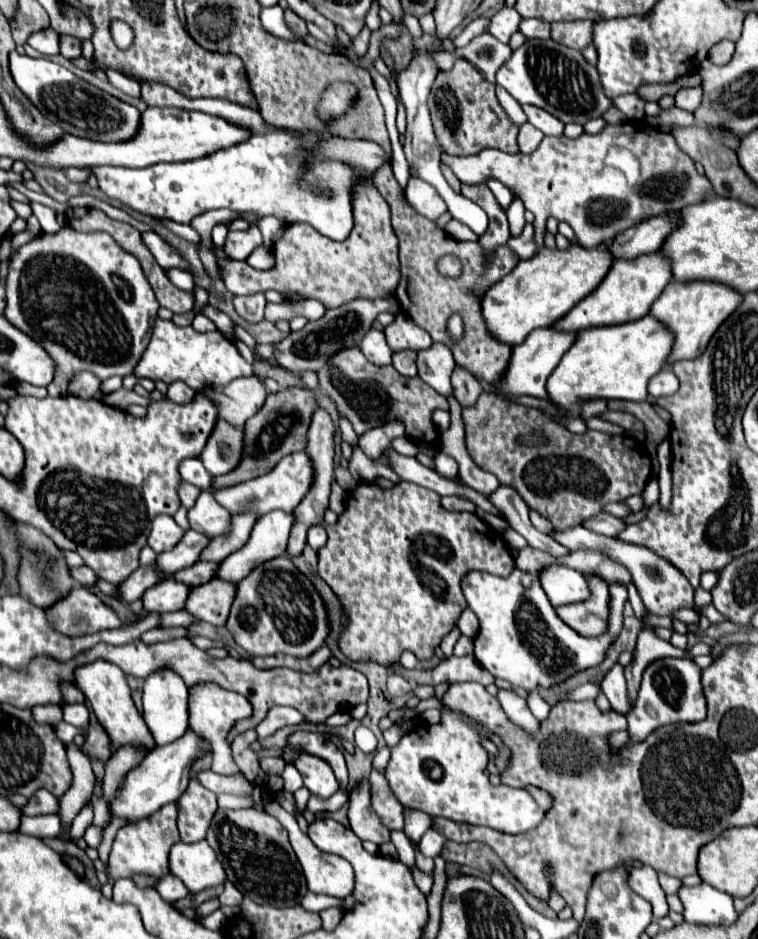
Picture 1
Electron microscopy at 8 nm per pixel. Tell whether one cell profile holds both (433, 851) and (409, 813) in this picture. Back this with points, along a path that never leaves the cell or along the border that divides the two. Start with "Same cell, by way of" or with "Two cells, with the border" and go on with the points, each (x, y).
Two cells, with the border (416, 846), (419, 844), (420, 840), (422, 839), (422, 836), (424, 836), (424, 834), (432, 827)

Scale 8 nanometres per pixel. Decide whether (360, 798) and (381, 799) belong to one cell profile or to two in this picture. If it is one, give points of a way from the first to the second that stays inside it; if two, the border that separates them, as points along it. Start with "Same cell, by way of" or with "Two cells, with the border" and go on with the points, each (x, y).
Two cells, with the border (369, 777), (371, 784), (372, 808), (374, 809), (374, 812), (378, 815), (378, 818), (380, 818), (380, 820), (391, 831)

